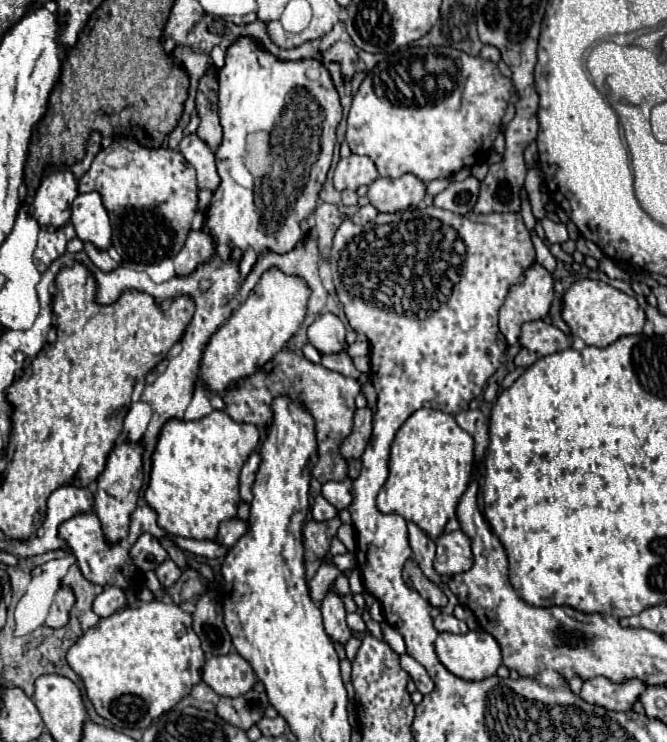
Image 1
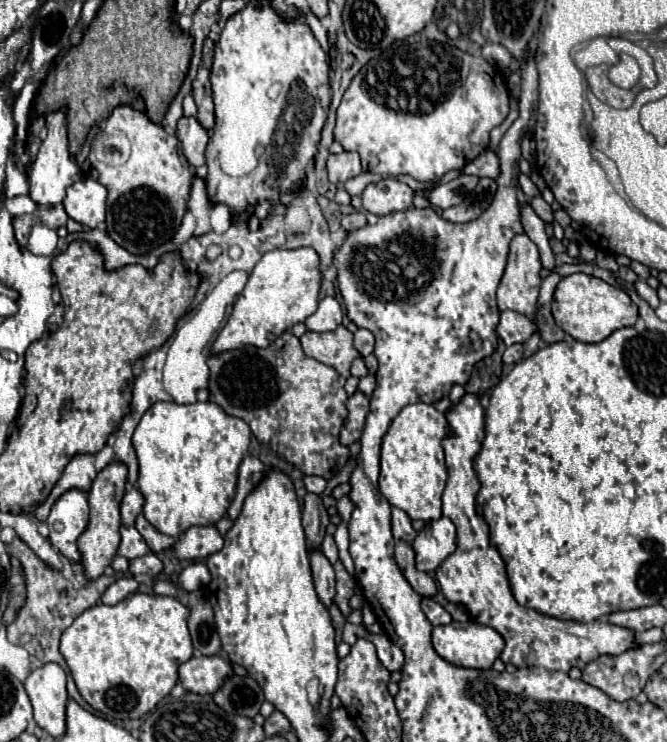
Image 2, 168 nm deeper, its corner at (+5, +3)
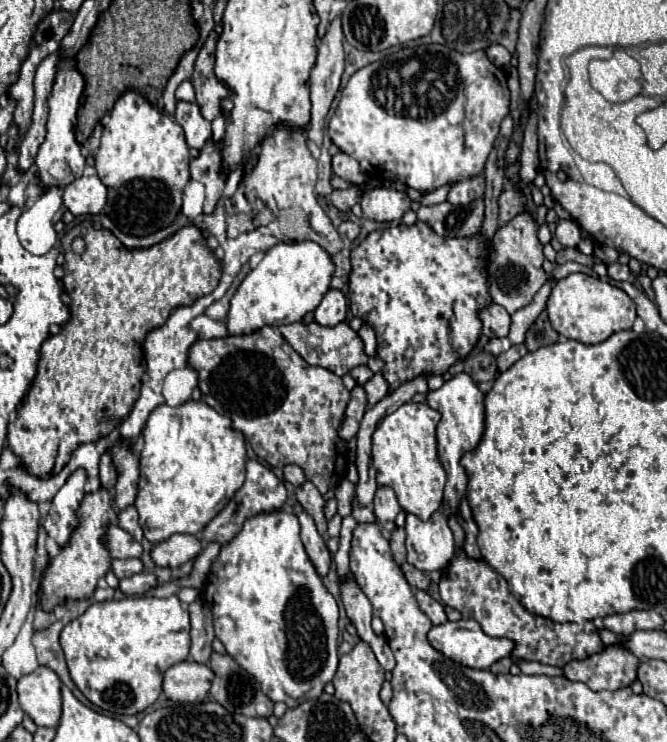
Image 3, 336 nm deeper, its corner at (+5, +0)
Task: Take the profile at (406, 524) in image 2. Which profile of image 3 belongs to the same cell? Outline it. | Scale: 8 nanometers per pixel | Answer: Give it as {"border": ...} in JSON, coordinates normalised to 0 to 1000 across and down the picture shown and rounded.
{"border":[[[567,655],[564,668],[561,668],[561,693],[570,704],[573,712],[588,717],[594,712],[591,698],[600,690],[600,679],[594,674],[594,666],[585,655]]]}

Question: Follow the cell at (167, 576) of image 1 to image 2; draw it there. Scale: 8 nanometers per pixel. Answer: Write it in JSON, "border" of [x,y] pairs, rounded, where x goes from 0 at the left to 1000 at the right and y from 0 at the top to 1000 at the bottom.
{"border":[[[222,745],[210,753],[195,756],[195,772],[198,775],[228,775],[228,778],[234,778],[243,770],[243,764],[246,764],[243,756],[231,745]]]}

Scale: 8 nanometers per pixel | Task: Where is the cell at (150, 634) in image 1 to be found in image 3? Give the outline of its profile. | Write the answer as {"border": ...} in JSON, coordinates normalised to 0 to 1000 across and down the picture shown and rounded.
{"border":[[[189,803],[180,809],[141,811],[135,819],[108,836],[90,854],[90,868],[102,892],[105,911],[120,933],[162,962],[207,962],[228,951],[243,933],[243,908],[255,898],[282,887],[285,873],[285,833],[264,803]]]}

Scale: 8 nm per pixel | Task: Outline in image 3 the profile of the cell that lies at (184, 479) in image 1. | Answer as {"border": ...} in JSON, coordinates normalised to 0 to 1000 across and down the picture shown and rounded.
{"border":[[[282,539],[261,550],[237,547],[213,585],[216,604],[201,682],[210,693],[210,709],[216,709],[216,725],[237,733],[258,720],[300,720],[366,652],[366,585],[348,577],[342,561],[327,558],[303,539]]]}

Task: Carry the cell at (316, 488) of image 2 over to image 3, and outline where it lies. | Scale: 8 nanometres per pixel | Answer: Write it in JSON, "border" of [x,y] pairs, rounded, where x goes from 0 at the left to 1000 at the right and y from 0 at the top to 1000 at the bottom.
{"border":[[[441,625],[426,628],[426,631],[423,631],[423,636],[426,636],[426,647],[429,647],[429,650],[435,650],[435,652],[441,652],[441,655],[450,655],[450,652],[459,647],[456,636],[453,636],[447,628],[441,628]]]}

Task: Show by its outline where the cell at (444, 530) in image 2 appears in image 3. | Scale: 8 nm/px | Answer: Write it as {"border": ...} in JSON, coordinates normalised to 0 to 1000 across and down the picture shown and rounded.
{"border":[[[651,690],[645,701],[609,693],[612,757],[636,771],[666,768],[681,749],[681,722],[666,690]]]}

